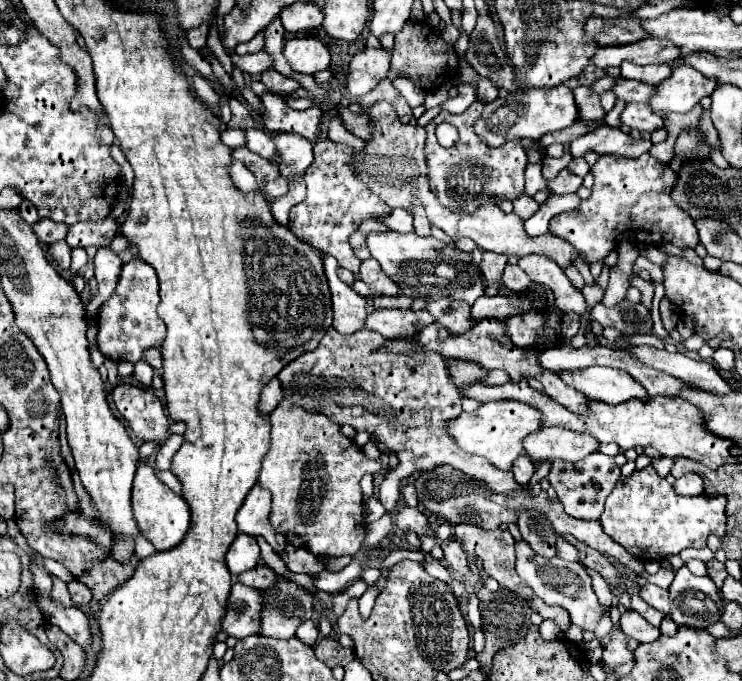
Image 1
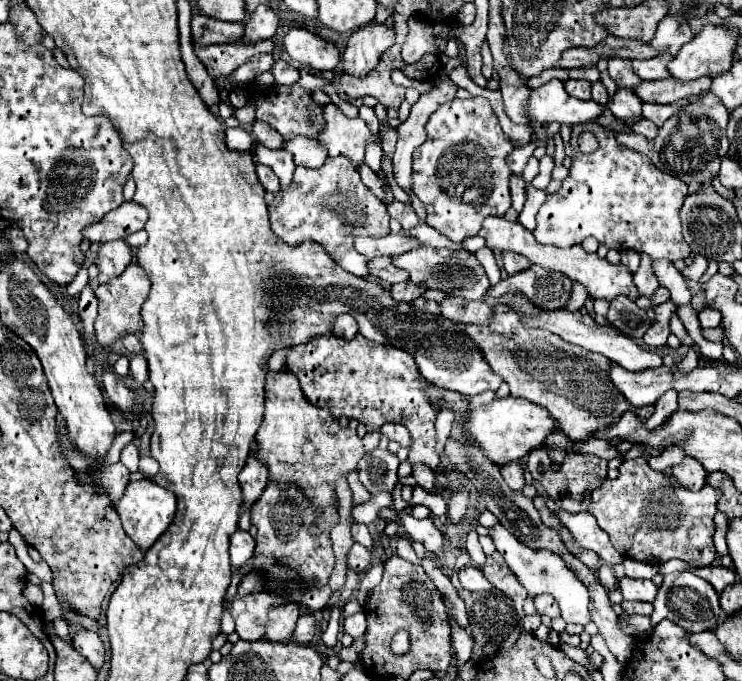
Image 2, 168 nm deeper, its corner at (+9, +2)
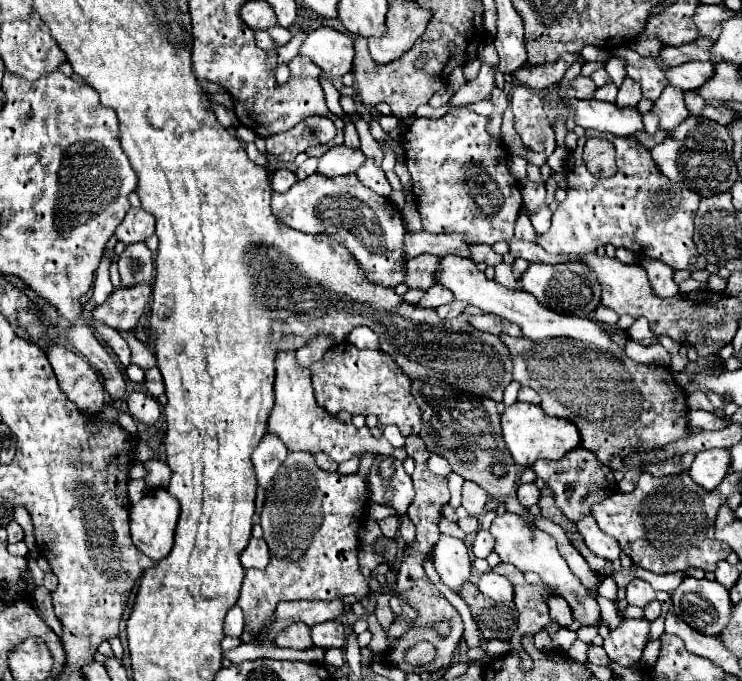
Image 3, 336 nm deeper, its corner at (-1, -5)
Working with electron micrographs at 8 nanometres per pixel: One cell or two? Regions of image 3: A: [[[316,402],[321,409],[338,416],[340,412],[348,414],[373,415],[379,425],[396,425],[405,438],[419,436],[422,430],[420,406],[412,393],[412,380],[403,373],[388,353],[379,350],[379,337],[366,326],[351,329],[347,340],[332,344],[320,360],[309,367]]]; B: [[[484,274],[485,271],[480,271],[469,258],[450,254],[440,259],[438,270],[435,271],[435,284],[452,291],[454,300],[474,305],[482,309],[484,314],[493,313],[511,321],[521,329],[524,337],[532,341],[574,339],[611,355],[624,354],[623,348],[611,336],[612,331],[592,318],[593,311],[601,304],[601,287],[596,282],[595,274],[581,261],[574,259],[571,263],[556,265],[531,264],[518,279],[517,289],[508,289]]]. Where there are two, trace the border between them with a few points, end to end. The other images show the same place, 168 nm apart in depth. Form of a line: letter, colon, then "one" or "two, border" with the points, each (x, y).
A: two, border (347, 339), (358, 348), (378, 349)
B: two, border (519, 287), (527, 290), (547, 308), (564, 314), (591, 317)

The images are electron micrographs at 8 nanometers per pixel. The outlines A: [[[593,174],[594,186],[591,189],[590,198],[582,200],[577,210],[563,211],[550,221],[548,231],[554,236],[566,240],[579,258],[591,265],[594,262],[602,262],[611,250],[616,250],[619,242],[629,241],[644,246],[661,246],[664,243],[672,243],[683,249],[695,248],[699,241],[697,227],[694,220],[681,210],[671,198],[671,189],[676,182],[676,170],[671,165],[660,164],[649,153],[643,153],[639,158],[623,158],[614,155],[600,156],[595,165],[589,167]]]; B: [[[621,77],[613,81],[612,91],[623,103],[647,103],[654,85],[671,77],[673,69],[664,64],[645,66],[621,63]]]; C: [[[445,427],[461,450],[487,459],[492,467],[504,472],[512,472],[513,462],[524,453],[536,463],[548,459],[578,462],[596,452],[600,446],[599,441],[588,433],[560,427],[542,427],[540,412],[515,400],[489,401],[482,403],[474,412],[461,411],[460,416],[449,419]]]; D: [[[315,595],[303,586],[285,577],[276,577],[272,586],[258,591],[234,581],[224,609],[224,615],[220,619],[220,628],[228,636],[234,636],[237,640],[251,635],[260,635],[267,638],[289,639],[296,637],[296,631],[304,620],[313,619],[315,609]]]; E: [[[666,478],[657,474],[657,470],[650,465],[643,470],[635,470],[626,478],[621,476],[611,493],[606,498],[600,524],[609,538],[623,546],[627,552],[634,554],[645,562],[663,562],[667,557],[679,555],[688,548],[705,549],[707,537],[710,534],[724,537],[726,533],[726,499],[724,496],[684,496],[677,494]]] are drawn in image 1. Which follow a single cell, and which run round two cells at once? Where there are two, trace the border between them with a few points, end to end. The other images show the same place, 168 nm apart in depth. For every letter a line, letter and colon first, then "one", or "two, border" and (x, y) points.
A: one
B: two, border (621, 77), (636, 79), (653, 85)
C: two, border (542, 427), (536, 428), (522, 439), (524, 452)
D: two, border (260, 591), (259, 613), (260, 634)
E: one

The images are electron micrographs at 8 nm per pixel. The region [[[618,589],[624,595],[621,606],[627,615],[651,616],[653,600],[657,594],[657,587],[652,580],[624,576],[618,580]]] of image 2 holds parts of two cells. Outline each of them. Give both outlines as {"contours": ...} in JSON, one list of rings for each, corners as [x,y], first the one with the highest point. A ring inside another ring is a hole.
{"contours":[[[[624,576],[618,580],[618,589],[628,601],[653,602],[657,594],[657,587],[652,580],[628,578]]],[[[623,600],[621,606],[627,615],[642,615],[644,617],[651,616],[653,612],[653,602],[628,601]]]]}

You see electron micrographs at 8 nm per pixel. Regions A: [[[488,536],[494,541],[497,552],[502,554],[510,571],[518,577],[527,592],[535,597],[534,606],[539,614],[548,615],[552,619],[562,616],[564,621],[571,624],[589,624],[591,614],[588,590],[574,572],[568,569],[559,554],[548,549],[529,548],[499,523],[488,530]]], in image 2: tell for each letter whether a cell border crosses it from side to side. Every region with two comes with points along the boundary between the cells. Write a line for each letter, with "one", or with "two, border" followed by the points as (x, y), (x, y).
A: two, border (534, 596), (548, 592), (555, 599), (561, 615)

